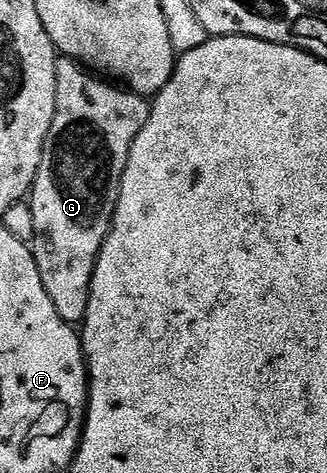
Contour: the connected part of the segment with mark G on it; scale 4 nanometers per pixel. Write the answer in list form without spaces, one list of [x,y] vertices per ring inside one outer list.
[[[61,57],[57,61],[56,111],[50,124],[50,132],[46,136],[42,164],[30,191],[36,233],[30,245],[38,264],[38,273],[42,275],[46,296],[50,296],[58,316],[62,316],[66,323],[80,324],[84,321],[96,260],[100,255],[104,237],[112,226],[112,211],[116,205],[120,177],[128,159],[128,152],[148,119],[149,109],[150,102],[147,97],[134,94],[127,88],[121,88],[89,72],[71,58]]]

